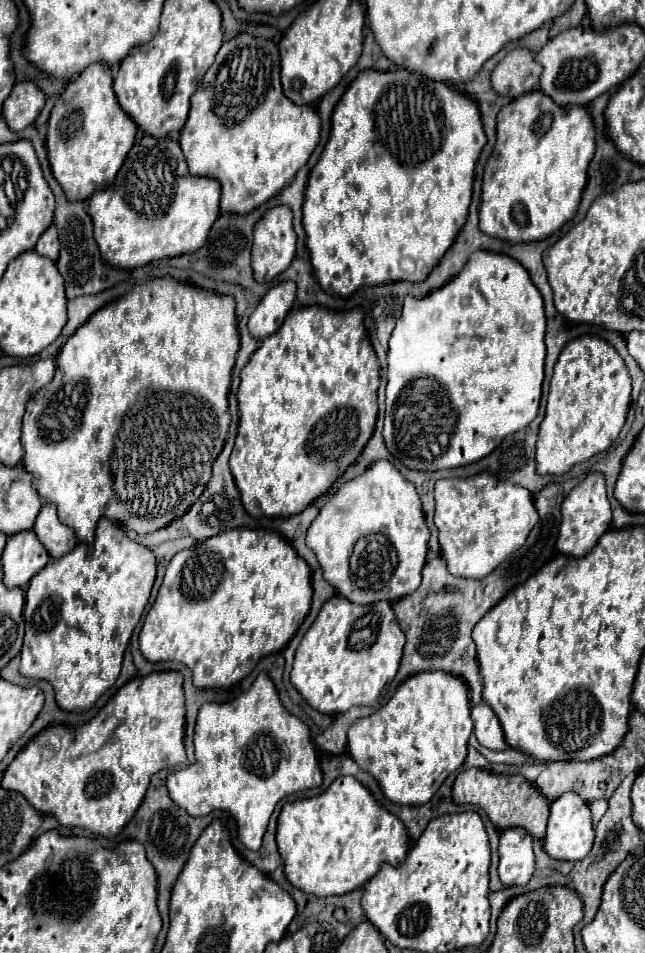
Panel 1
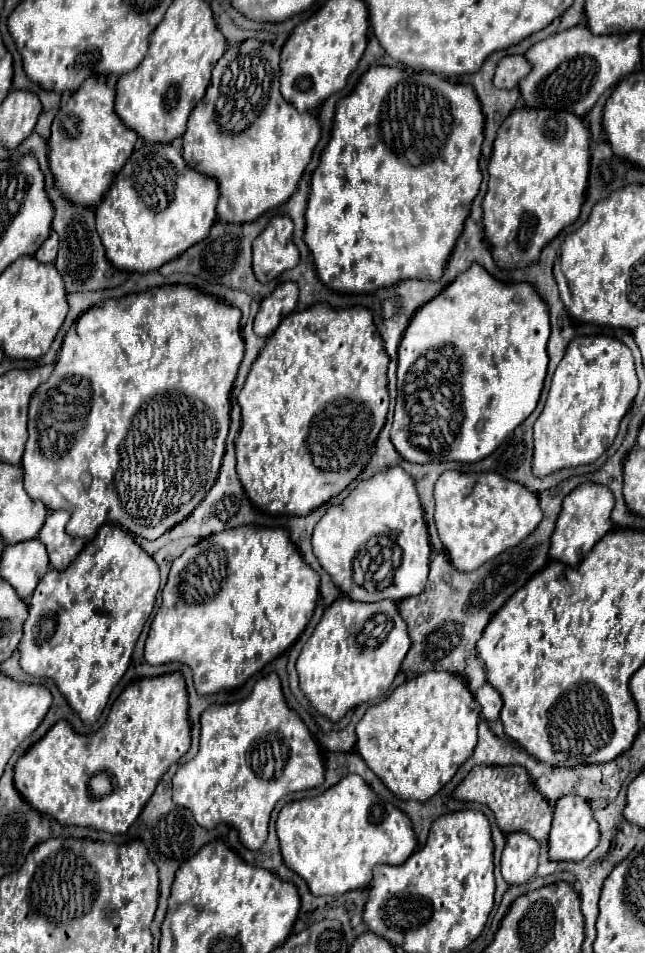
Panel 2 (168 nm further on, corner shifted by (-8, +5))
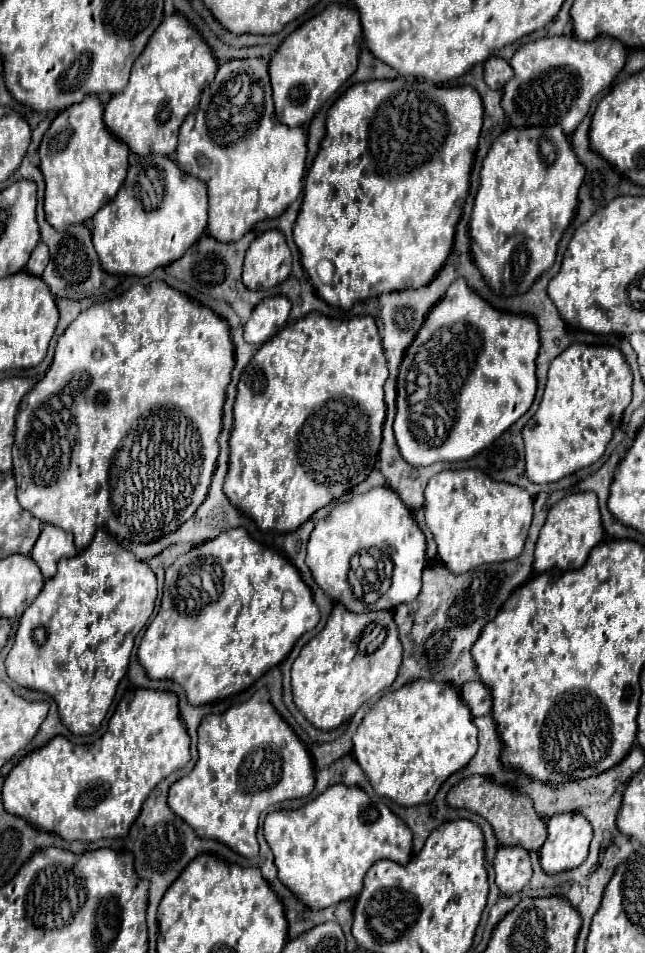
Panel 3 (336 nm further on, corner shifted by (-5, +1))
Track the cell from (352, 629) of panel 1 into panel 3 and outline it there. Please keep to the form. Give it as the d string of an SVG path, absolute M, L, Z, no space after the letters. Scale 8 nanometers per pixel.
M336 603L326 627L304 645L304 649L300 651L298 659L292 665L294 703L298 711L316 729L332 731L342 723L346 723L358 711L358 707L364 705L372 695L386 691L394 683L400 663L402 663L402 645L398 639L396 623L392 619L392 611L368 611L368 613L356 615L356 613L350 613L344 605Z

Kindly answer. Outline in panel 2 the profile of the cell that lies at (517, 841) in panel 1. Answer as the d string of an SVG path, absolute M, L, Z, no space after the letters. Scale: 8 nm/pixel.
M523 831L509 833L501 857L503 879L509 885L527 883L537 871L537 859L539 859L539 843L531 835Z

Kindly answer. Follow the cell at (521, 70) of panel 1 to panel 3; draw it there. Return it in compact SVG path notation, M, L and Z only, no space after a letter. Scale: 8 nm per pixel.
M490 57L484 63L484 81L490 89L502 89L510 77L512 77L512 67L508 65L508 61L500 57Z

